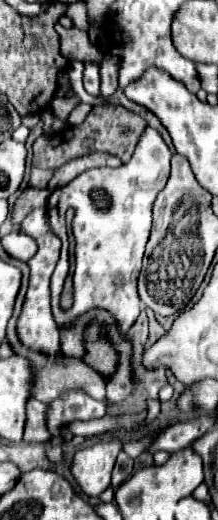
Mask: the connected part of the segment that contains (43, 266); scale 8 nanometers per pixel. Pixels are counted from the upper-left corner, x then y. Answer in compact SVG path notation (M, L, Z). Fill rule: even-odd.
M37 208L33 210L21 224L21 230L23 232L29 232L37 244L39 244L39 250L37 254L29 260L29 268L31 268L31 280L29 280L29 292L27 292L27 298L25 298L25 304L23 304L23 312L19 316L19 322L17 322L17 332L19 332L19 338L25 346L33 348L33 350L43 350L47 352L49 356L57 356L61 354L61 348L59 348L59 330L57 330L57 322L53 320L53 314L51 314L51 290L49 290L49 278L55 270L55 264L57 264L57 256L59 256L59 248L61 248L61 242L57 240L57 236L53 236L53 232L49 232L49 220L45 216L45 208Z

